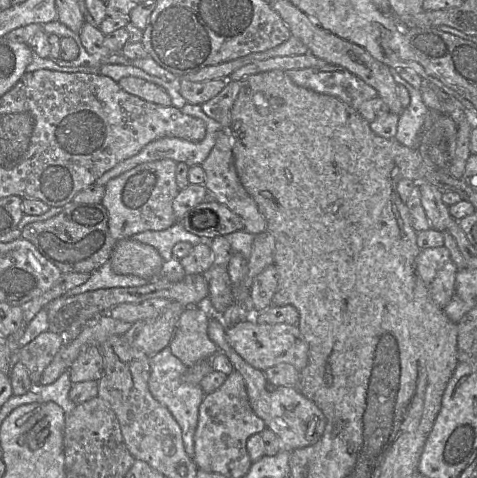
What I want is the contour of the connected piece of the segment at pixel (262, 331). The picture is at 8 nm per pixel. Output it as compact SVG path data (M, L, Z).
M253 319L239 322L226 329L231 347L253 368L265 371L280 363L289 363L301 371L308 362L309 346L297 325L285 323L259 324Z

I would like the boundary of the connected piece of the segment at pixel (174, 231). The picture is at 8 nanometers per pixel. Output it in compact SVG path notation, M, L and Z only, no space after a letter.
M175 223L166 230L145 231L129 238L154 247L165 262L176 260L172 248L178 242L187 242L192 246L209 243L209 241L204 241L201 237L188 232L180 223Z

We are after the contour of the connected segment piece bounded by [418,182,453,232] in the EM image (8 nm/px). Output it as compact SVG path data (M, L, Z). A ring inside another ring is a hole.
M419 182L418 189L421 196L421 204L433 229L447 231L453 217L449 207L442 201L443 192L428 182Z

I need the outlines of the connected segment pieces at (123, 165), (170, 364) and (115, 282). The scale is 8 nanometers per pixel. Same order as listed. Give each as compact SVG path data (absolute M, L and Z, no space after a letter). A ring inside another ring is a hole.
M186 103L186 105L184 105L184 107L182 107L180 110L186 115L203 120L206 126L206 133L205 133L205 137L201 141L192 142L185 139L174 138L174 137L164 137L152 141L136 155L120 162L118 165L105 172L102 176L100 176L96 180L95 184L99 186L105 186L111 179L118 177L119 175L135 168L140 164L164 160L164 159L171 159L177 163L185 163L188 166L201 165L208 157L213 146L215 145L216 136L218 132L222 130L222 127L217 121L207 116L203 112L200 105Z
M165 348L159 353L149 358L150 378L148 388L155 400L166 407L175 418L182 430L182 438L186 453L194 456L194 435L198 424L199 407L205 397L205 393L200 386L194 386L182 381L186 373L186 367L169 348Z
M110 258L100 268L90 273L89 279L84 284L70 289L63 296L76 296L99 289L136 287L145 285L148 282L149 280L138 276L115 274L111 267Z

